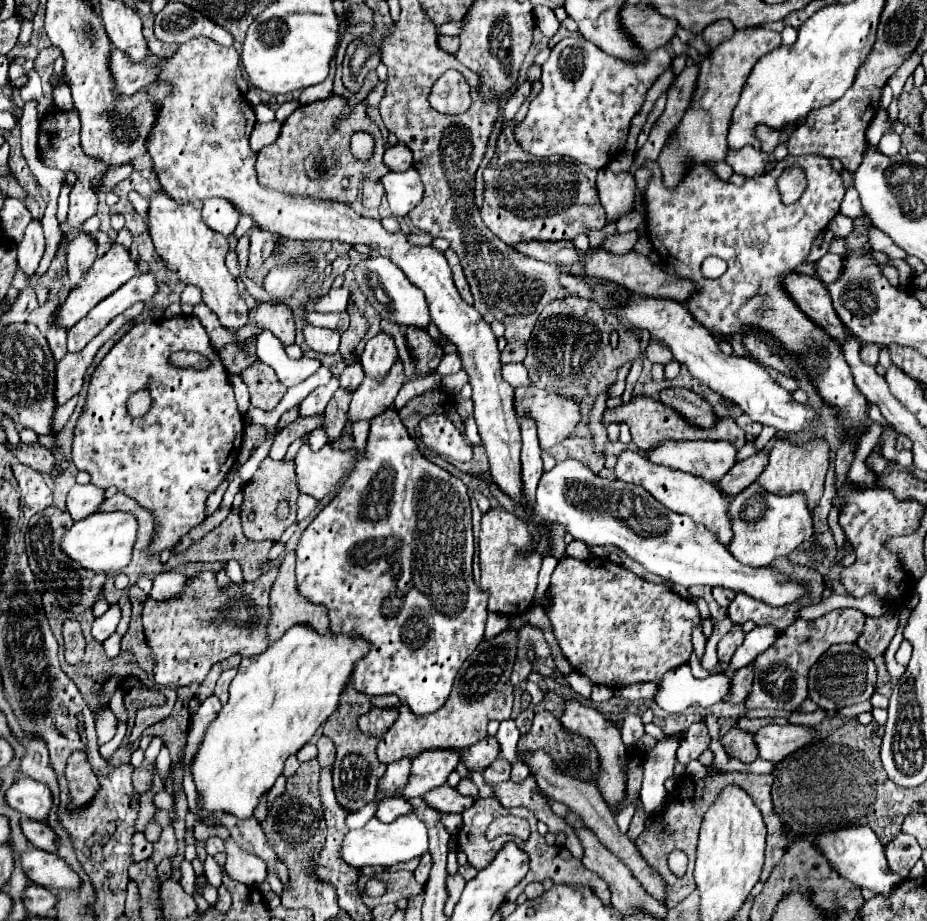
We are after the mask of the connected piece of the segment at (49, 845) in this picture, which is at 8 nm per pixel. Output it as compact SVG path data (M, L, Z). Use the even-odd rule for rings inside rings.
M22 818L20 828L32 846L46 850L46 852L56 852L56 834L44 822Z

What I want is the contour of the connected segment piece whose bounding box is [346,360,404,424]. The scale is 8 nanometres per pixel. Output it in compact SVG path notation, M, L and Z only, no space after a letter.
M398 360L392 370L386 374L382 382L376 382L372 378L364 378L362 386L354 392L350 406L348 406L348 424L356 420L372 420L374 416L380 416L380 412L388 410L404 382L404 366Z

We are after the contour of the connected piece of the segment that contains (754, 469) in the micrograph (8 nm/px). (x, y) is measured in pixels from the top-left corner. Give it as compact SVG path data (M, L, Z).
M764 452L754 454L746 460L734 464L734 468L718 480L720 492L724 492L724 496L728 496L728 498L736 496L744 488L748 488L752 482L756 482L756 476L760 476L760 472L764 470L766 464L768 464L768 456Z

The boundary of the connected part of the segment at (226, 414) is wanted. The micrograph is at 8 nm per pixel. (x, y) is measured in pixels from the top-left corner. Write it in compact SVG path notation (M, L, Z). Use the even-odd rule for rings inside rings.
M172 316L148 322L136 322L102 358L90 376L86 404L78 416L78 424L72 440L72 462L78 472L88 472L90 482L102 490L116 486L118 492L132 496L140 506L156 516L156 536L148 546L150 554L174 548L182 536L206 518L206 498L226 478L240 454L244 434L244 418L236 408L234 392L228 380L228 372L212 348L210 338L194 316ZM172 352L200 352L212 366L206 370L178 368L170 362ZM138 390L150 390L152 406L142 418L132 418L126 410L126 400Z

